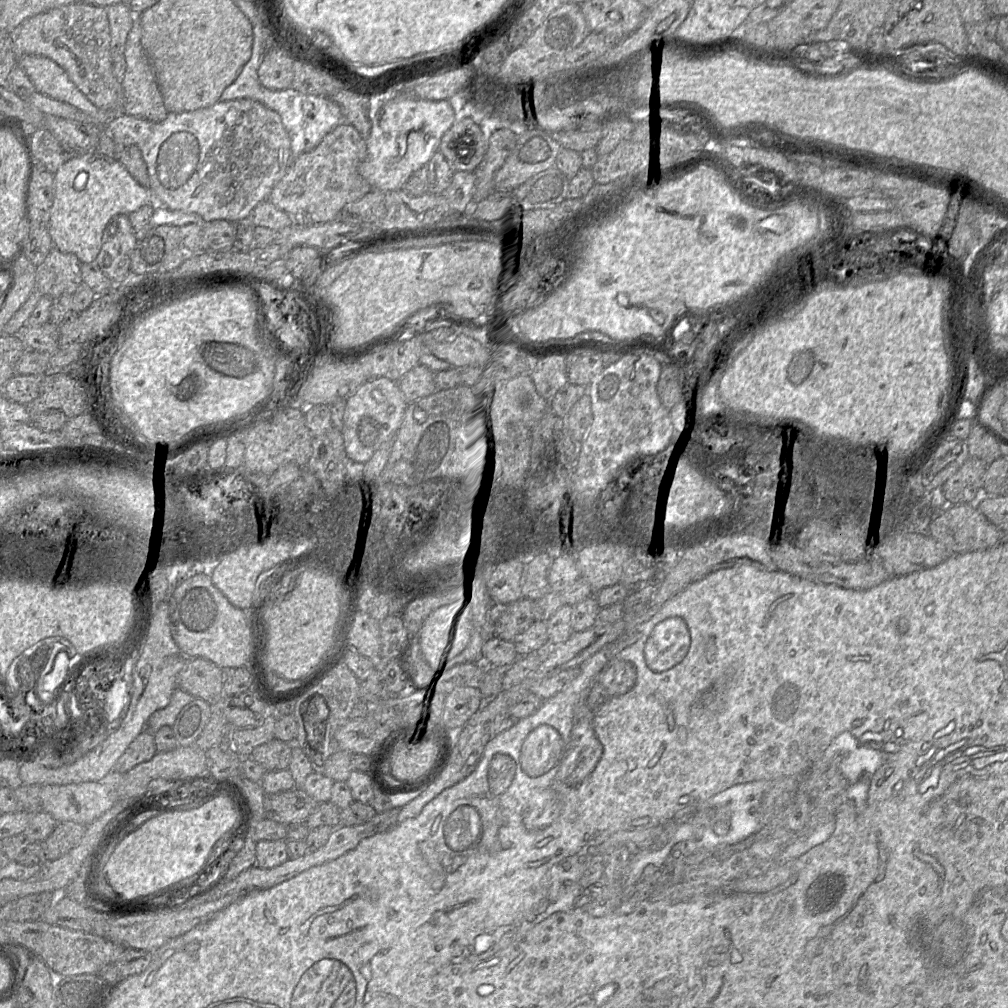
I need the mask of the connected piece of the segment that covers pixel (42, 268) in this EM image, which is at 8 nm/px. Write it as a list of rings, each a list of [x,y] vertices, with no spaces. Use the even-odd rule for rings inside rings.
[[[53,248],[45,261],[36,268],[36,291],[39,291],[43,296],[54,299],[63,294],[73,295],[81,283],[81,262],[72,253],[63,253]]]

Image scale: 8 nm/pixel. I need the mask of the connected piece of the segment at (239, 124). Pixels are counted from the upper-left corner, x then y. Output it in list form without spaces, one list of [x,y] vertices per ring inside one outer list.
[[[250,100],[218,101],[208,108],[170,113],[160,122],[122,115],[104,127],[116,144],[136,145],[147,166],[153,199],[166,208],[194,213],[204,222],[246,222],[251,211],[266,200],[292,163],[291,140],[279,114]]]

